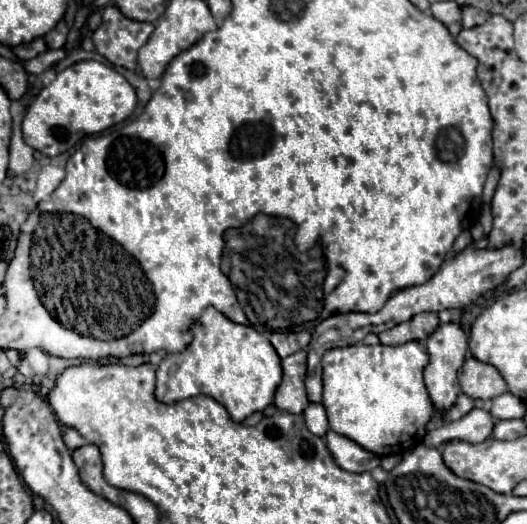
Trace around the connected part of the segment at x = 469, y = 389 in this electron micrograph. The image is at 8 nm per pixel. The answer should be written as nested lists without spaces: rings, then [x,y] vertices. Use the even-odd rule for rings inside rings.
[[[474,356],[464,360],[464,366],[458,372],[458,382],[462,392],[474,400],[492,400],[492,396],[500,396],[508,390],[500,372],[490,364],[476,360]]]

